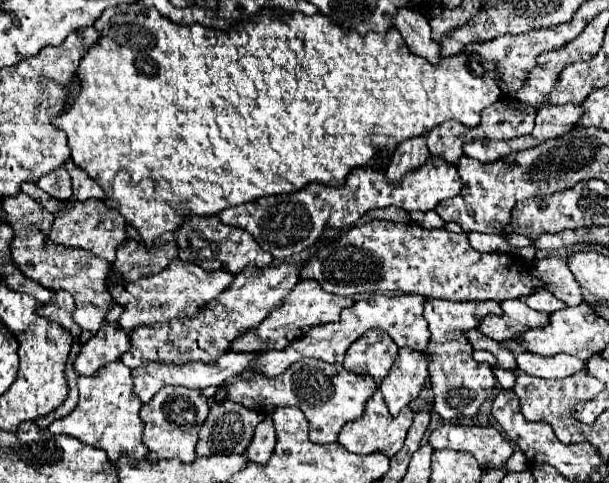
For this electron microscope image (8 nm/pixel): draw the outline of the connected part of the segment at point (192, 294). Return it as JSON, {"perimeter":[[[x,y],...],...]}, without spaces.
{"perimeter":[[[176,257],[164,271],[156,275],[142,277],[140,281],[132,281],[132,283],[114,283],[114,285],[110,283],[108,287],[110,287],[110,295],[114,297],[114,303],[118,303],[124,309],[118,319],[122,329],[130,331],[142,323],[168,321],[172,317],[190,317],[196,309],[204,307],[206,301],[218,297],[224,289],[228,289],[232,281],[234,281],[232,273],[224,273],[224,271],[208,273],[198,265]]]}

